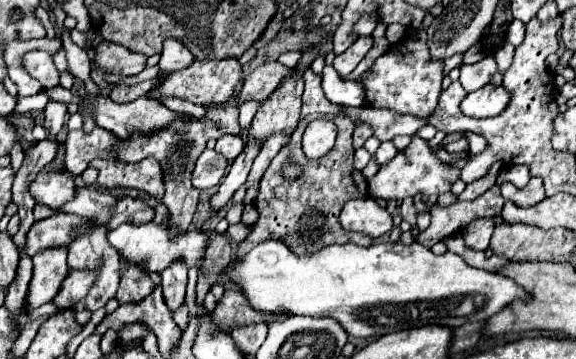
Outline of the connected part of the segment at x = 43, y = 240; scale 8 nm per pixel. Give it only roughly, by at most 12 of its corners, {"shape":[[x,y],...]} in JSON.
{"shape":[[64,212],[38,220],[26,234],[24,254],[68,246],[72,228],[94,222]]}

